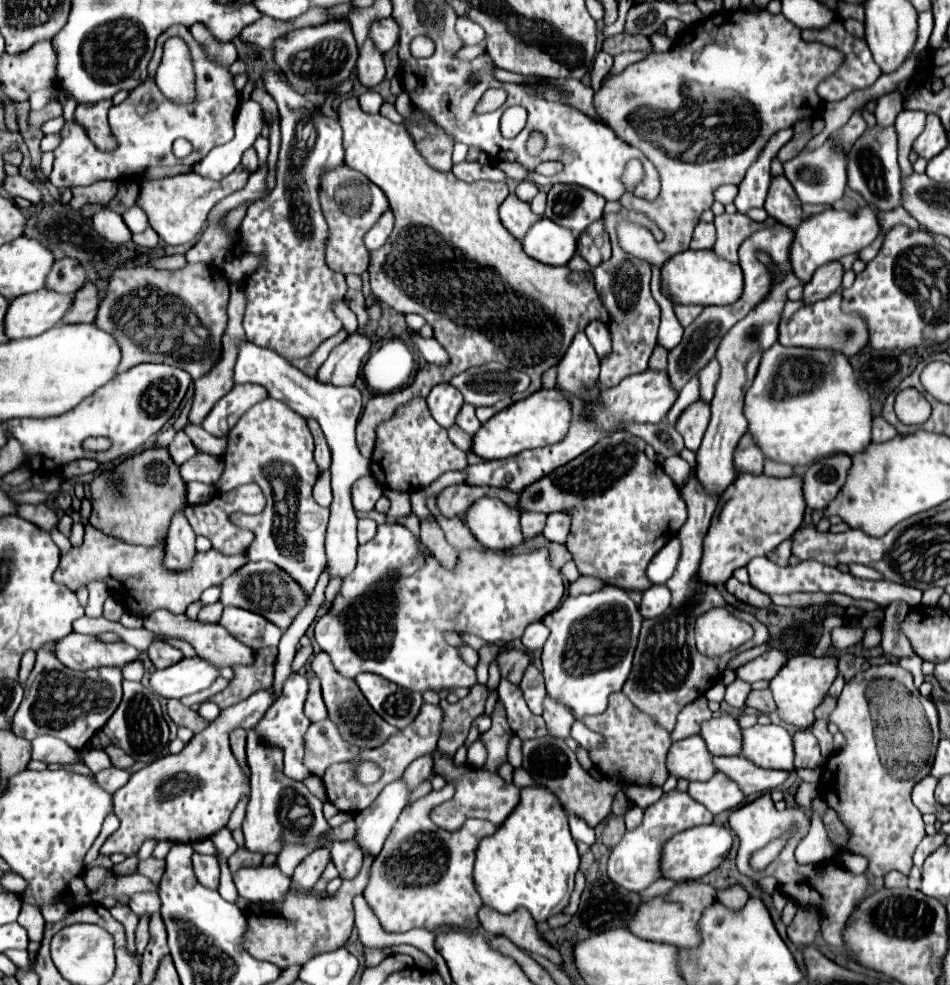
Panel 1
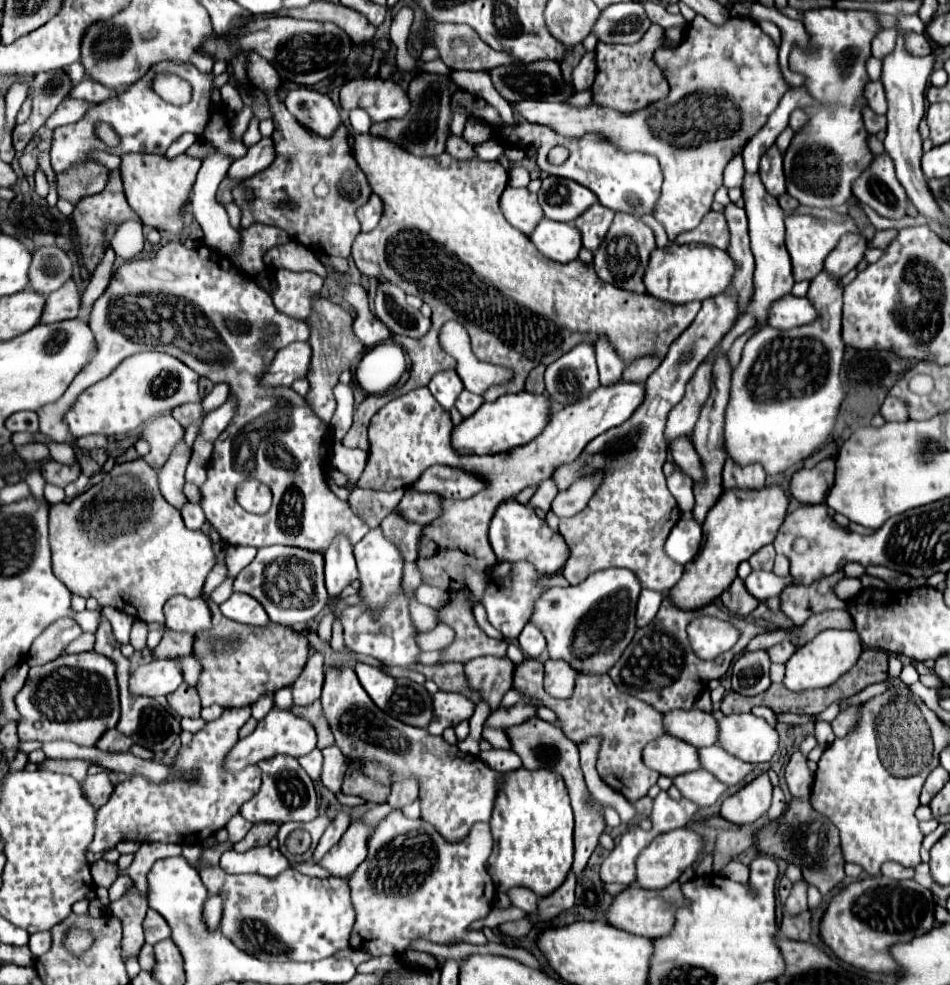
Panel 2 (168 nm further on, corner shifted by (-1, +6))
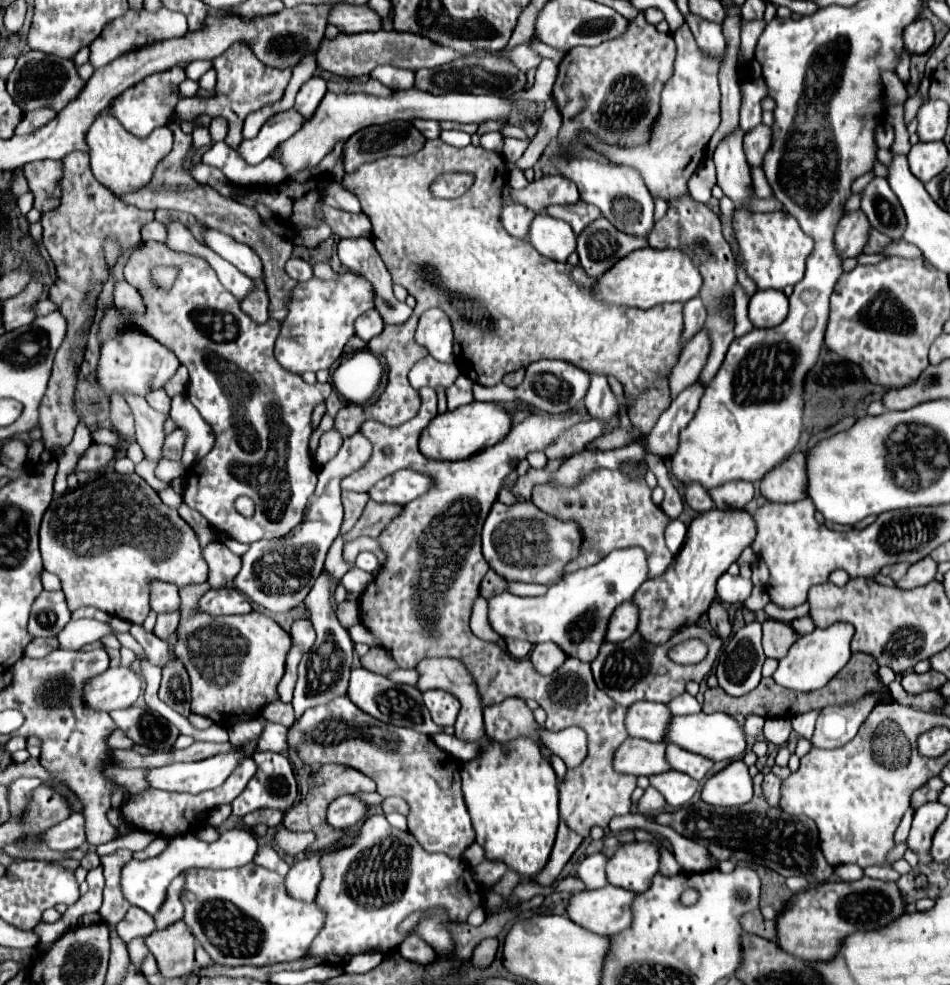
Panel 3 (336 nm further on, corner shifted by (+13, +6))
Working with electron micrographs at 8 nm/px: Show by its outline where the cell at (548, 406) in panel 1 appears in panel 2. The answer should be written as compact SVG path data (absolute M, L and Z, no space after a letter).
M519 392L501 396L491 404L483 404L471 418L463 420L453 428L453 446L459 454L499 454L509 452L517 446L529 444L537 438L551 420L551 402L547 396L537 396L531 392Z

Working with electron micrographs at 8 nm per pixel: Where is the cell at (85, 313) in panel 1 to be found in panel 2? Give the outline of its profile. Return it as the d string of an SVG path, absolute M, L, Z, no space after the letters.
M69 280L51 296L47 296L47 306L41 322L61 322L77 318L79 308L81 308L81 290L77 288L75 280Z

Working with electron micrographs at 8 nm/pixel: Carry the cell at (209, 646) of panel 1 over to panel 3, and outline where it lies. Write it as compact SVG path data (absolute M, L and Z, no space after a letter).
M151 580L149 590L151 590L151 610L155 610L157 614L179 608L181 600L175 584L163 580Z

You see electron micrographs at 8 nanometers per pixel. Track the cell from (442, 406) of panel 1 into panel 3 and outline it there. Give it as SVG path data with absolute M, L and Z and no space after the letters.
M431 356L427 358L421 358L409 372L409 382L415 390L423 388L423 386L431 386L431 388L437 388L437 386L443 386L443 388L449 388L457 376L459 376L459 368L453 364L453 362L439 362Z

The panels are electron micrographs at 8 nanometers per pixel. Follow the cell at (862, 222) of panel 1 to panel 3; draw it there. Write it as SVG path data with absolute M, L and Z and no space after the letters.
M735 210L731 218L733 236L739 248L741 268L755 282L759 290L775 288L783 290L785 286L795 286L805 272L805 260L813 250L813 240L801 230L799 222L785 212L765 212L755 214L747 210Z

